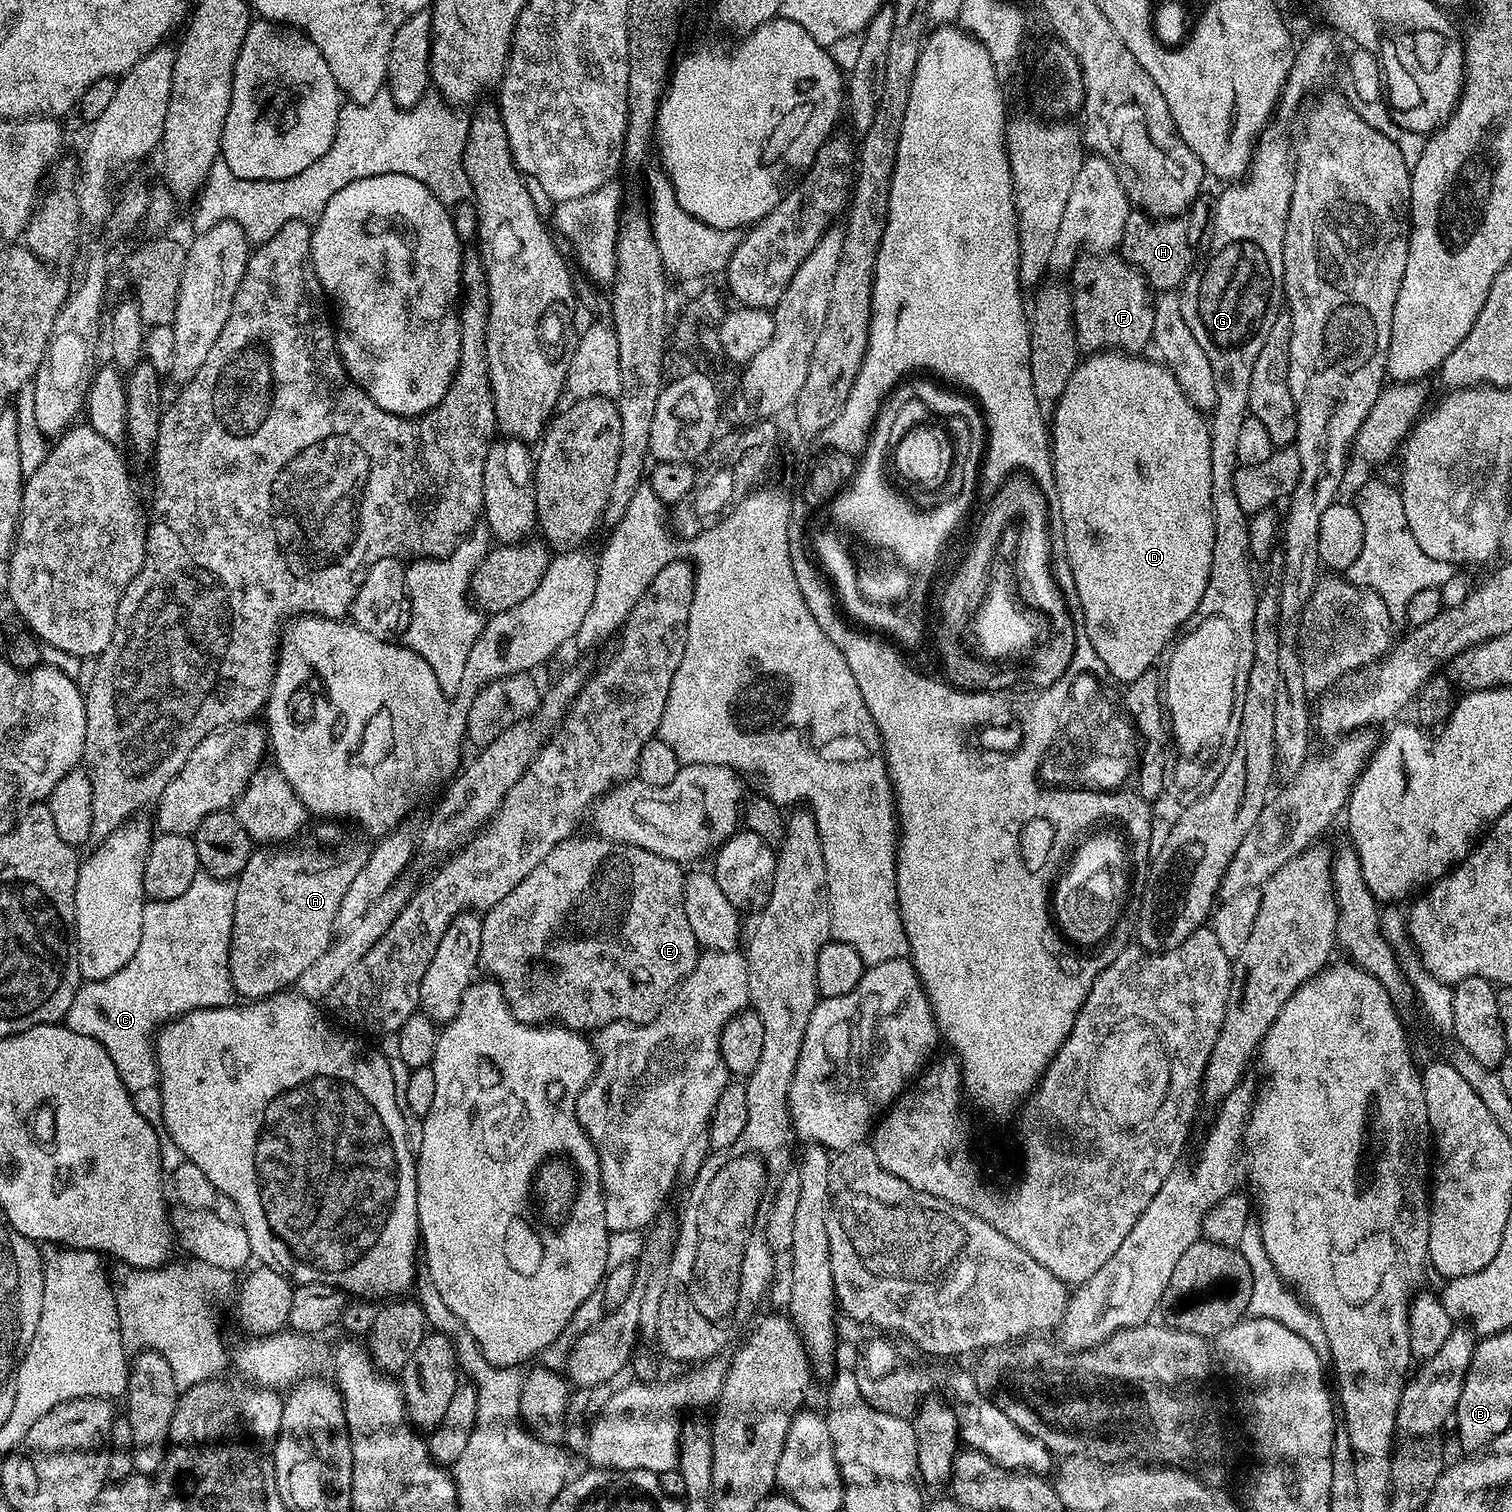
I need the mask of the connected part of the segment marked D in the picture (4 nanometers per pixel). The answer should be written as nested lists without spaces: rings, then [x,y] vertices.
[[[1109,350],[1107,352],[1097,352],[1089,355],[1087,358],[1081,359],[1076,365],[1074,374],[1070,378],[1070,382],[1066,386],[1066,390],[1062,394],[1062,398],[1057,402],[1054,413],[1050,418],[1050,447],[1052,450],[1052,469],[1054,470],[1054,478],[1058,486],[1058,498],[1062,504],[1059,506],[1058,520],[1064,527],[1064,552],[1063,559],[1068,561],[1070,570],[1074,574],[1074,586],[1078,586],[1078,598],[1082,601],[1079,615],[1082,619],[1082,625],[1086,630],[1086,634],[1090,634],[1090,646],[1094,646],[1098,658],[1102,658],[1102,666],[1106,666],[1108,676],[1111,679],[1124,680],[1123,682],[1131,682],[1140,677],[1144,672],[1149,671],[1153,667],[1152,664],[1156,659],[1165,655],[1166,649],[1173,643],[1174,637],[1187,625],[1192,616],[1198,610],[1198,606],[1202,602],[1202,594],[1206,594],[1206,586],[1210,578],[1210,566],[1212,565],[1212,555],[1214,554],[1214,514],[1212,513],[1212,463],[1210,462],[1210,434],[1208,433],[1209,421],[1202,415],[1200,409],[1195,408],[1186,398],[1186,394],[1182,390],[1182,386],[1178,384],[1174,378],[1171,367],[1165,366],[1163,363],[1152,360],[1140,360],[1139,355],[1125,354],[1119,350]]]

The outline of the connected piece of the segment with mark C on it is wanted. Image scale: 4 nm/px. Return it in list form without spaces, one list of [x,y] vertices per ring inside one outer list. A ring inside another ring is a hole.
[[[203,870],[197,872],[186,894],[178,894],[178,898],[169,900],[148,900],[142,910],[142,938],[134,958],[130,958],[118,974],[110,974],[110,978],[81,983],[74,994],[66,1026],[78,1034],[94,1038],[107,1050],[110,1062],[114,1062],[129,1092],[135,1094],[138,1090],[157,1087],[154,1037],[161,1026],[199,1008],[226,1008],[233,1003],[234,989],[228,959],[235,901],[236,885],[232,880],[219,880]]]

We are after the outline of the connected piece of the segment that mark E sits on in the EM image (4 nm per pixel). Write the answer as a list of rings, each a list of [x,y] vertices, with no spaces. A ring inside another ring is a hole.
[[[573,838],[558,842],[502,902],[487,909],[482,916],[482,950],[480,962],[485,972],[495,983],[500,985],[508,1006],[522,1022],[533,1026],[544,1026],[551,1022],[556,1026],[571,1028],[573,1032],[592,1034],[619,1020],[630,1024],[649,1024],[668,1005],[672,993],[679,988],[681,982],[694,970],[696,961],[702,955],[702,949],[696,943],[694,930],[690,930],[690,921],[684,909],[684,878],[685,869],[670,858],[662,858],[658,854],[650,854],[650,850],[642,850],[638,846],[616,844],[612,840],[591,838],[580,840]]]

